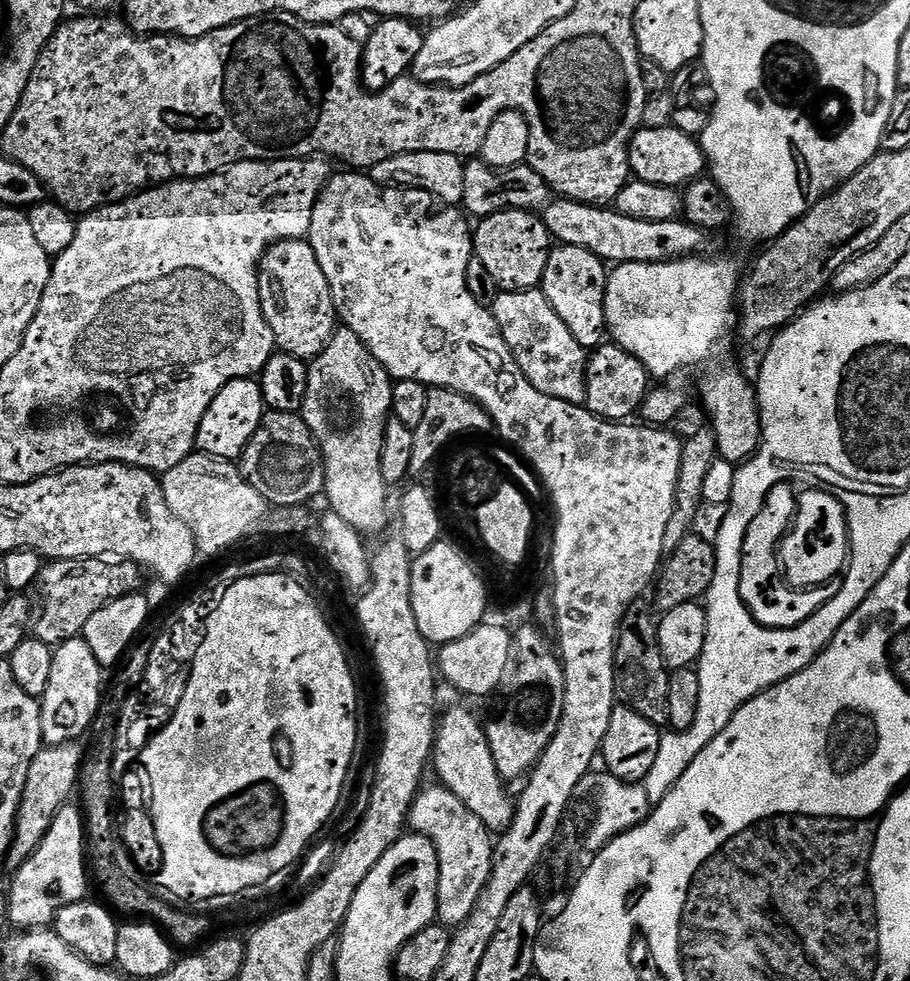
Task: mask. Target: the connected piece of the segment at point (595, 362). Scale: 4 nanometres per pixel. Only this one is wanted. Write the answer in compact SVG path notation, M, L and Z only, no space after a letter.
M611 342L601 343L600 347L591 349L584 370L586 394L584 404L588 411L603 420L624 422L635 417L644 403L644 397L650 391L650 377L642 362L626 350Z

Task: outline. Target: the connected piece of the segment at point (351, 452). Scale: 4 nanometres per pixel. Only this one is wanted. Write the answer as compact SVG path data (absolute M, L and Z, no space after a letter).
M343 326L337 327L332 333L330 342L322 350L322 354L318 354L315 360L308 364L308 381L306 382L306 402L299 410L299 415L303 416L308 429L312 431L312 437L316 440L316 445L320 448L320 454L324 458L324 492L328 496L327 507L331 511L336 512L339 518L342 518L355 528L360 534L366 532L380 532L388 524L388 492L390 485L382 478L382 442L384 441L384 427L388 425L390 413L392 411L392 385L394 381L388 375L386 369L380 365L378 358L374 358L370 354L370 350L366 350L366 346L360 339L355 336L350 329Z

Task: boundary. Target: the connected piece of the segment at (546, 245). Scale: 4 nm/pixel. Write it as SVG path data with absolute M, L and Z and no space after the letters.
M499 212L483 217L474 228L474 256L486 266L497 289L506 292L540 288L544 283L544 271L548 254L554 247L543 219L536 212Z

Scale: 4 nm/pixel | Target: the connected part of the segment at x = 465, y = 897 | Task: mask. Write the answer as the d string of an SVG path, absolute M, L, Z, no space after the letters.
M443 786L435 787L425 787L417 795L408 815L408 824L416 827L413 829L419 835L434 842L440 871L436 914L441 925L455 930L470 918L470 910L474 910L474 904L486 886L488 871L492 868L494 844L488 827L453 792Z

